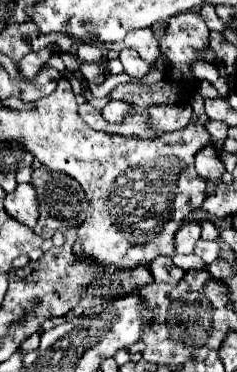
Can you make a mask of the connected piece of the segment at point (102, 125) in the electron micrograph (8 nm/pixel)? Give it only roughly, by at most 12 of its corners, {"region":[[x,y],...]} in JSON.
{"region":[[89,102],[79,106],[79,114],[93,130],[119,134],[125,120],[111,124]]}

